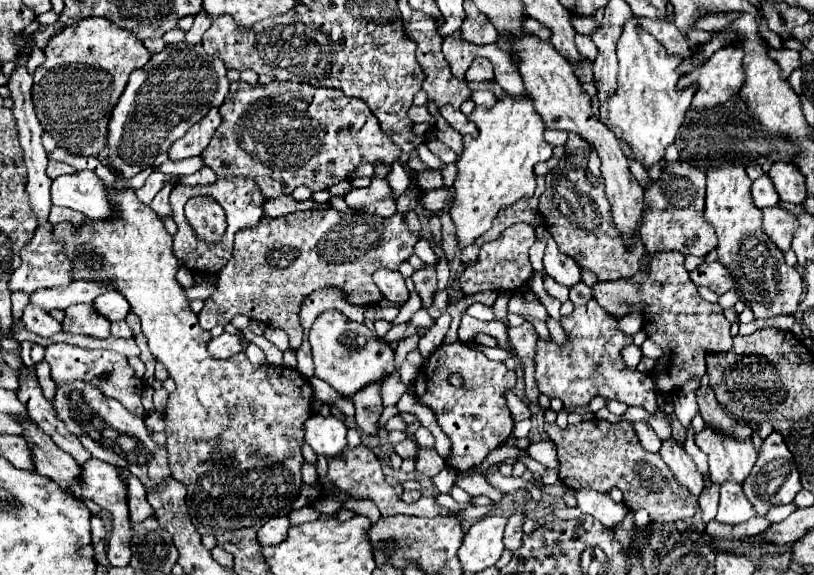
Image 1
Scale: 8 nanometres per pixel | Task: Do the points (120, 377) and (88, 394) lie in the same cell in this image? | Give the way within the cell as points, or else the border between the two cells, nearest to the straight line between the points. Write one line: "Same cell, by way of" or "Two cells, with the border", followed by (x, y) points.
Two cells, with the border (56, 386), (76, 381), (94, 384), (107, 398), (118, 400), (135, 416), (144, 417)

